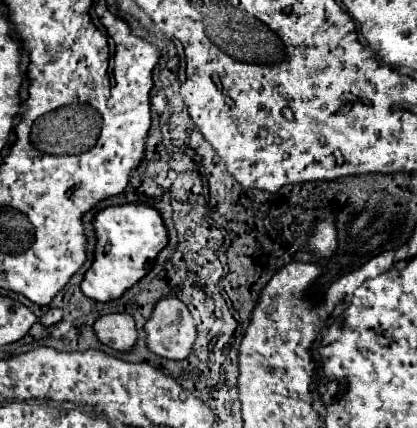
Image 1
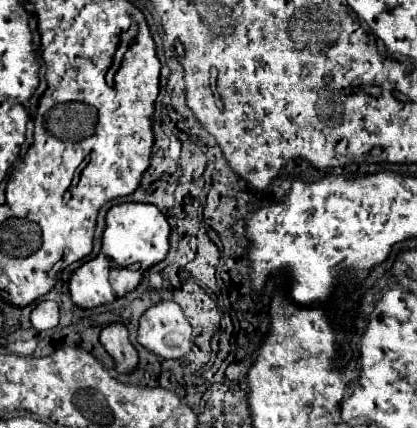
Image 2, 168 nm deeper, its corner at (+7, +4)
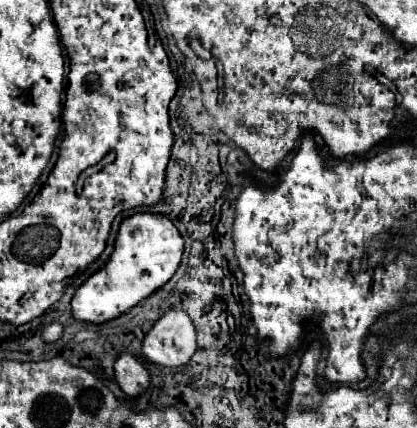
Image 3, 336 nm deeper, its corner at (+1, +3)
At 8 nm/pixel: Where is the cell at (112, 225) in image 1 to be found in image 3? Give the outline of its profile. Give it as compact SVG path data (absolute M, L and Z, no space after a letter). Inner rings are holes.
M137 213L127 217L115 241L115 251L109 263L93 273L73 295L71 309L77 321L85 323L107 323L127 313L139 301L161 289L177 271L183 255L183 237L177 227L165 215Z

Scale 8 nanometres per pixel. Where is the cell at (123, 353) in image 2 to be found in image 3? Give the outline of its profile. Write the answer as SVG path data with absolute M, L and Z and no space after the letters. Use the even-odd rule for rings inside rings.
M121 353L115 363L115 379L121 391L129 397L139 397L147 391L151 379L147 369L129 353Z

